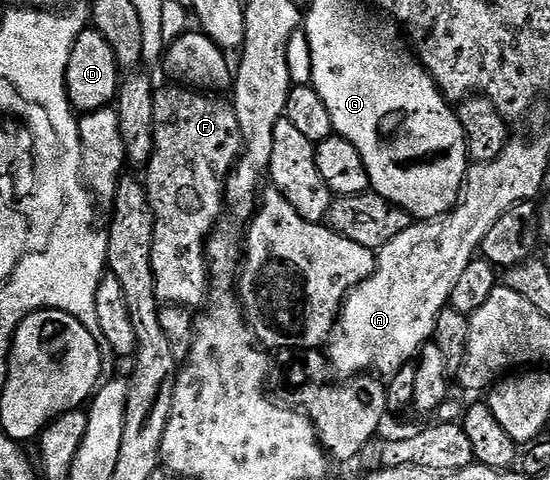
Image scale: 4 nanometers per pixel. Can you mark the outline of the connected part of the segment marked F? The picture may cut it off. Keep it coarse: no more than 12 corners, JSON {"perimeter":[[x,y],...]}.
{"perimeter":[[153,95],[143,174],[157,301],[201,308],[241,129],[221,96]]}

